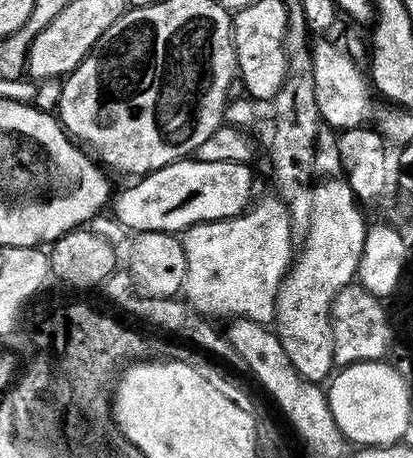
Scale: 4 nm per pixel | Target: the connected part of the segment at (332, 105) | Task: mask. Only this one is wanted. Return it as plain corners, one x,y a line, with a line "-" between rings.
339,44
314,45
311,59
314,71
316,105
321,120
340,131
365,126
374,111
374,93
369,80
363,77
352,56

